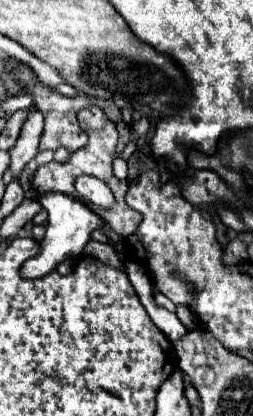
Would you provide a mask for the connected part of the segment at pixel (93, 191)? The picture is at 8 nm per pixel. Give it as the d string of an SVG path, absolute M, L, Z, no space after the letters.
M80 176L76 180L76 190L82 198L88 198L92 204L100 208L112 208L112 192L102 180L96 180L94 176Z

